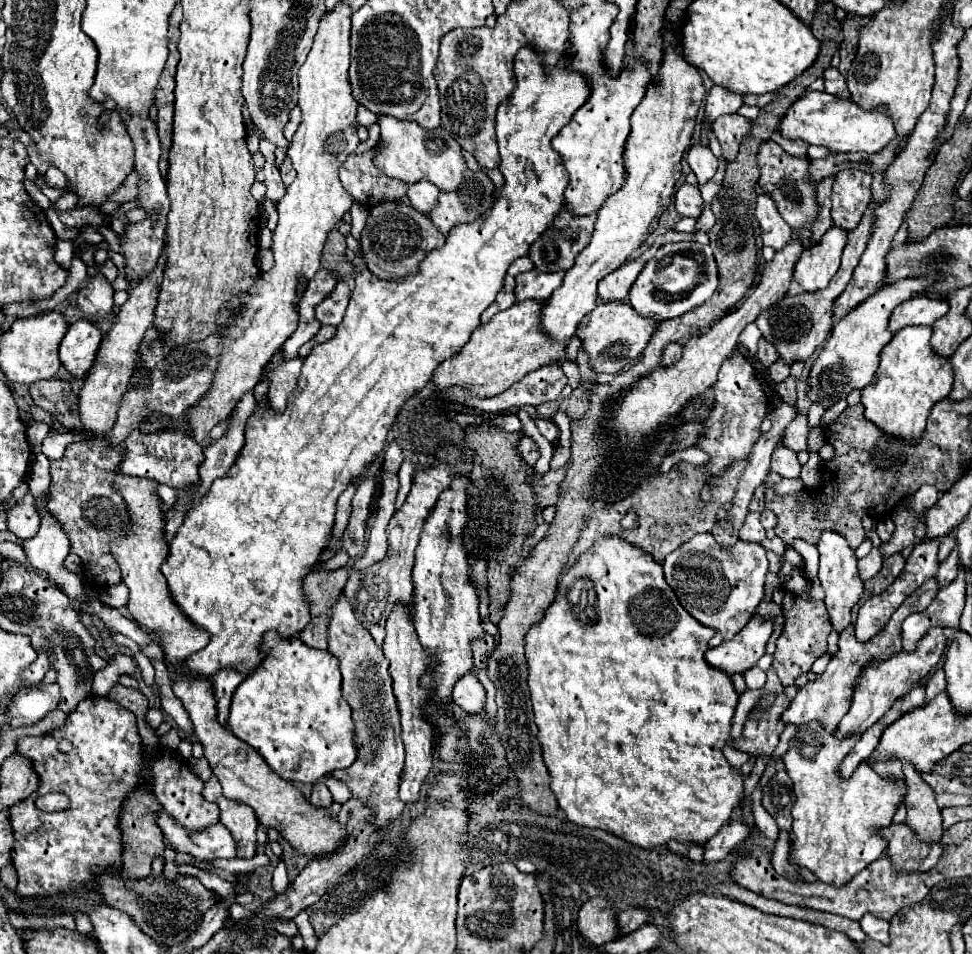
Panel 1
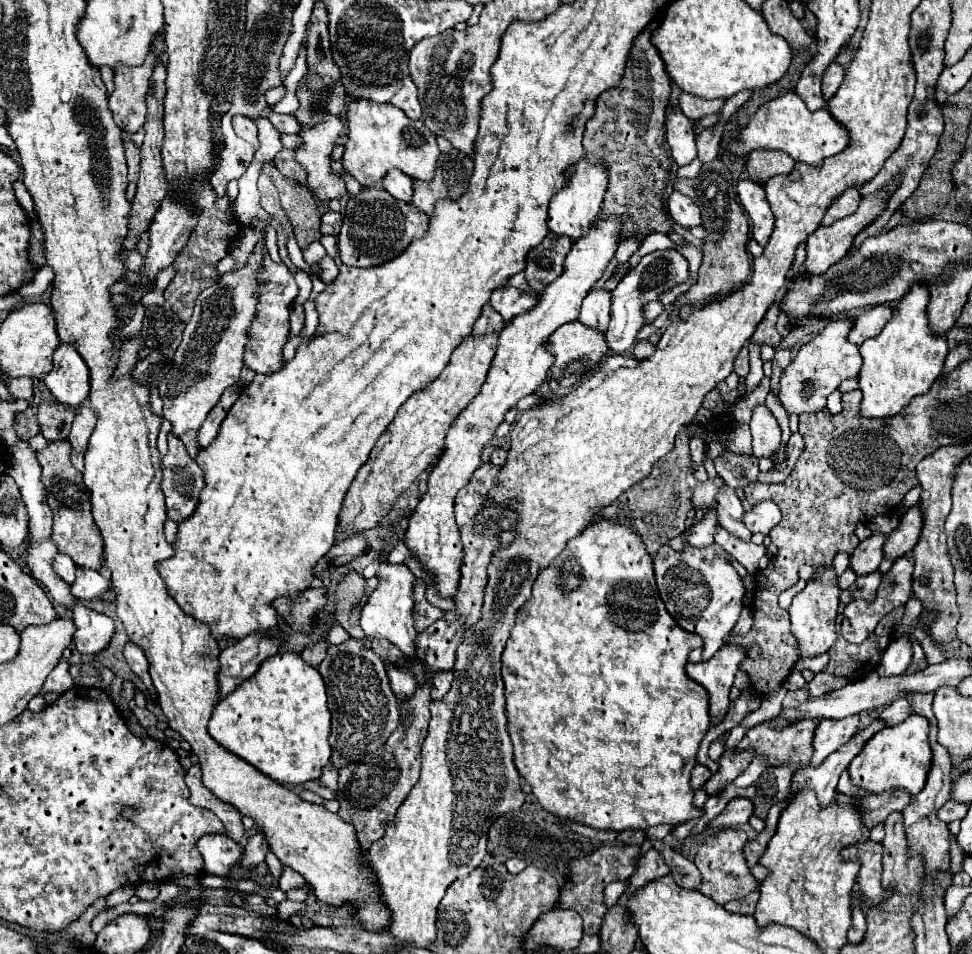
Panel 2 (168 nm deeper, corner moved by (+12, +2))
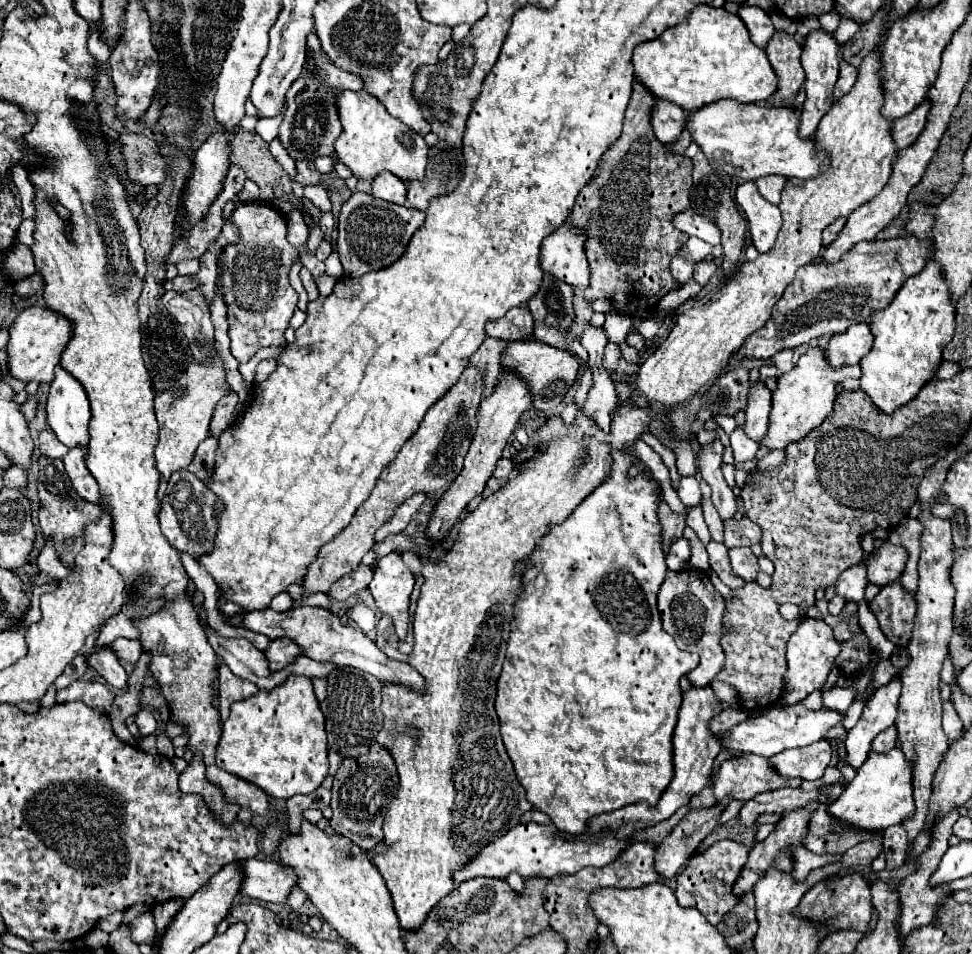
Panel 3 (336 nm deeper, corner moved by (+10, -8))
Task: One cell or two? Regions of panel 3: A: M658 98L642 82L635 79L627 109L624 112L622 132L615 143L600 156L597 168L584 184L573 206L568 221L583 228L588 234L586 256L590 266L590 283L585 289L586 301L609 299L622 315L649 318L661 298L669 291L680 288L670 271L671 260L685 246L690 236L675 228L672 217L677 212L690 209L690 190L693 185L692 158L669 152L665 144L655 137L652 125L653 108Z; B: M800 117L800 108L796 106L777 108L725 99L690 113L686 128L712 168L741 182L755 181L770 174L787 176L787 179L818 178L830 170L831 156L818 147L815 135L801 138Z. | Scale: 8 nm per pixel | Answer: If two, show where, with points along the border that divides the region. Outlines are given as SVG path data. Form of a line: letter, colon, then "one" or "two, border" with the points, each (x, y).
A: one
B: one

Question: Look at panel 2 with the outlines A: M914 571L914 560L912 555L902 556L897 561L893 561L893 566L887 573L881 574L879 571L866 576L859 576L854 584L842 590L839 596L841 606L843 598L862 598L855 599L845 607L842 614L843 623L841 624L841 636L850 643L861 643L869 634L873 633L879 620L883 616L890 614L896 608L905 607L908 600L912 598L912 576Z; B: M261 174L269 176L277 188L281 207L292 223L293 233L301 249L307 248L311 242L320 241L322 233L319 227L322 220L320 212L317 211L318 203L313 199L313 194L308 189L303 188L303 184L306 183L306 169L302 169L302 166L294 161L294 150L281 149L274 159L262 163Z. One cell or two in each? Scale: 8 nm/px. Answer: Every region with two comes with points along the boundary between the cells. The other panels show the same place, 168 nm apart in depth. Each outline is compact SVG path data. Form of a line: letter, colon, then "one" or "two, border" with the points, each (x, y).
A: two, border (882, 574), (874, 596), (871, 599), (861, 599)
B: two, border (274, 159), (275, 167), (283, 175), (302, 184)

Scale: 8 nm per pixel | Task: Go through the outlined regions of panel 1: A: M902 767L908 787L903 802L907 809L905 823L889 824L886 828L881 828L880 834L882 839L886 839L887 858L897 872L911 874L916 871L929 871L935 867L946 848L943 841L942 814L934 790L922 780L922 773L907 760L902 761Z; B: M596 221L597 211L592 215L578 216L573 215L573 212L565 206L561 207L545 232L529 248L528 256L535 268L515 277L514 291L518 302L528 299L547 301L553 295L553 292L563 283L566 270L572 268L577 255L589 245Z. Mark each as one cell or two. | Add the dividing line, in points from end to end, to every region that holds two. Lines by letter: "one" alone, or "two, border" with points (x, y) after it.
A: two, border (905, 823), (924, 842), (942, 840)
B: two, border (534, 268), (541, 271), (565, 271)

